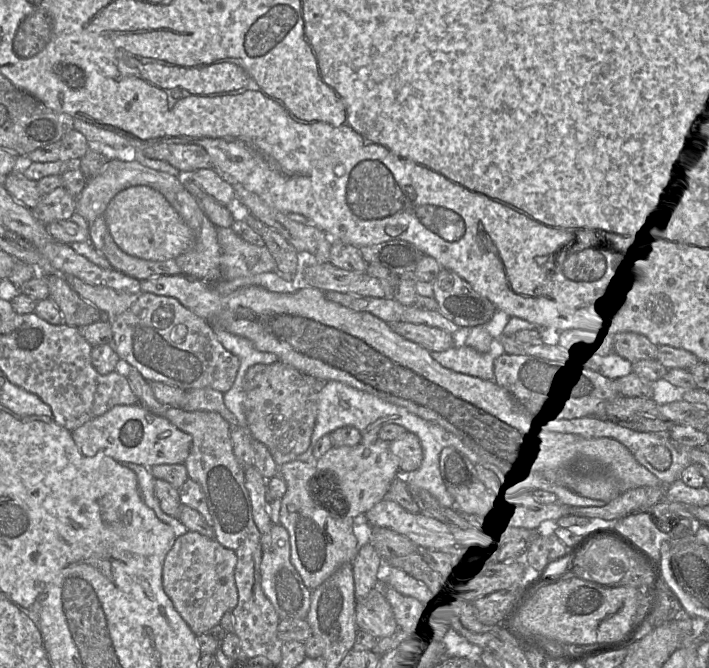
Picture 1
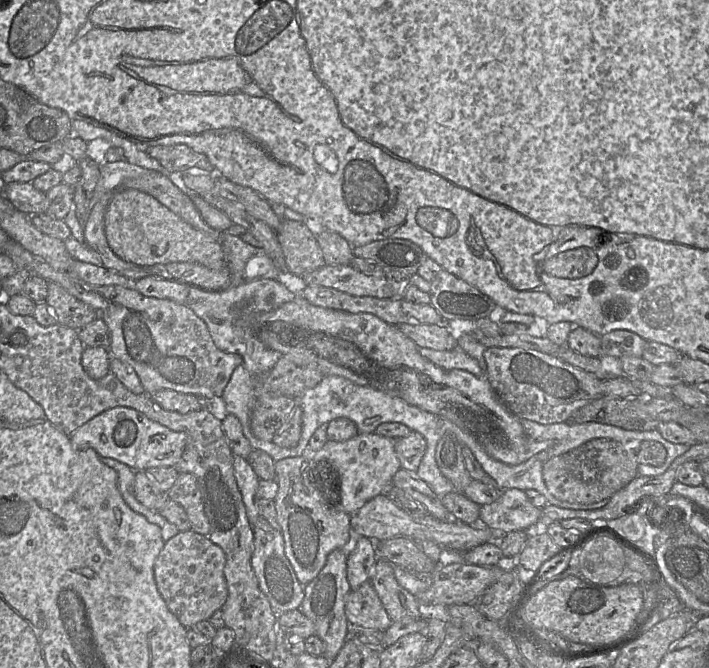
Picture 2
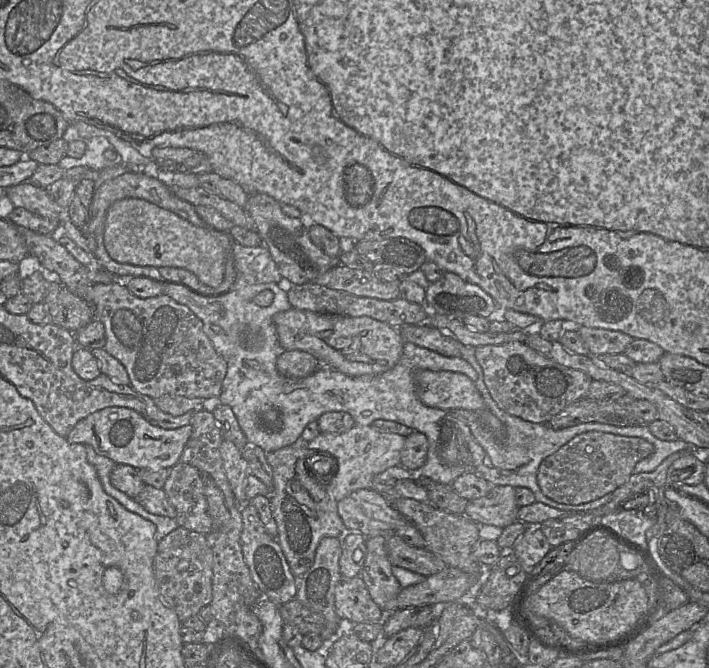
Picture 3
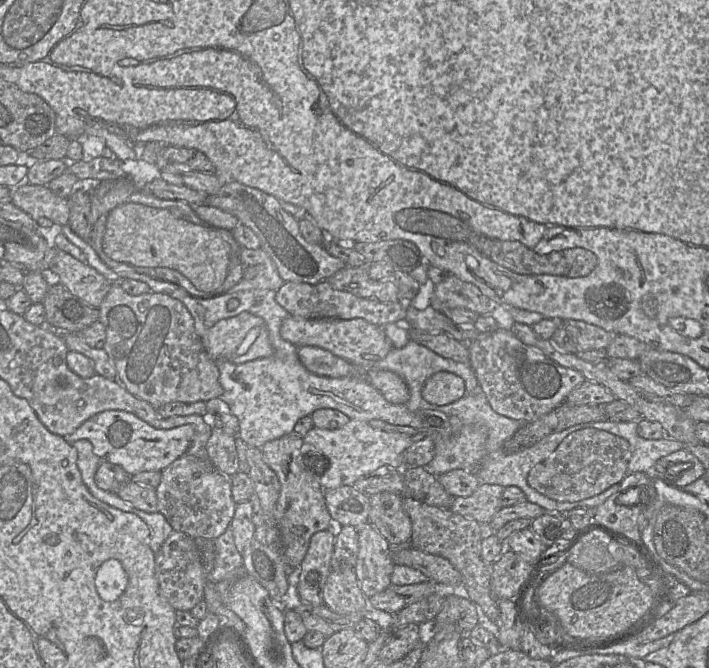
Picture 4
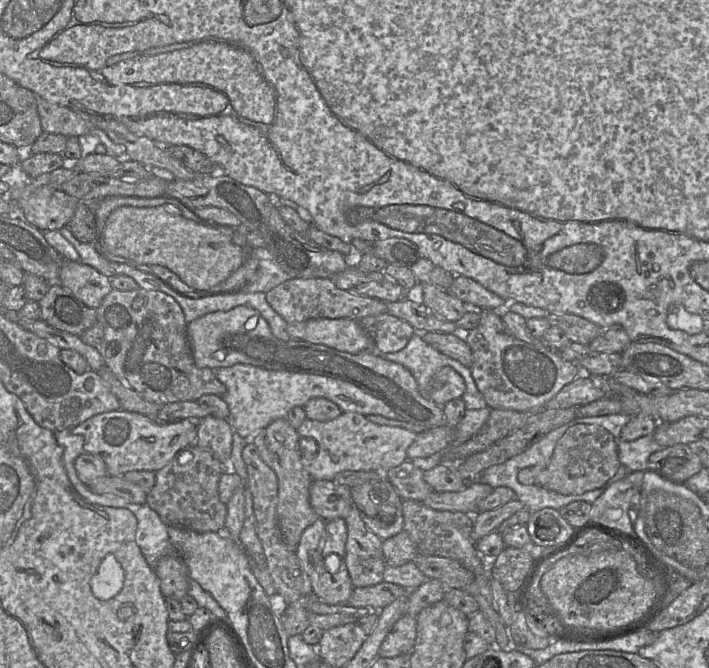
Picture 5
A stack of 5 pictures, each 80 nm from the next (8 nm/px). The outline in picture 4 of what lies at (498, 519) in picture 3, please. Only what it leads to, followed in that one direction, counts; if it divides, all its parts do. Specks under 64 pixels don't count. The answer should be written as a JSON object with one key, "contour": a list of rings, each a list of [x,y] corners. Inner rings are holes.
{"contour":[[[481,483],[468,497],[454,497],[449,509],[459,515],[472,518],[480,524],[489,524],[502,508],[501,495],[504,487]]]}

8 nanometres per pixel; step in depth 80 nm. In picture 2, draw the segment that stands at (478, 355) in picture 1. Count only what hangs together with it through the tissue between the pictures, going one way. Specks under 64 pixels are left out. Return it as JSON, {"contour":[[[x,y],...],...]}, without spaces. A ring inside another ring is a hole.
{"contour":[[[418,347],[419,353],[433,364],[446,369],[461,369],[468,371],[480,379],[487,379],[487,373],[481,370],[476,359],[456,347],[451,351],[439,351]]]}

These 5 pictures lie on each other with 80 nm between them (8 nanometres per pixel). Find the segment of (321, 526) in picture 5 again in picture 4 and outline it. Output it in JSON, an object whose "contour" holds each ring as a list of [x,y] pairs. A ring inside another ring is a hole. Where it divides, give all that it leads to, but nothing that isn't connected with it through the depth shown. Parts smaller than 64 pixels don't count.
{"contour":[[[329,530],[319,531],[310,539],[303,559],[297,584],[297,593],[302,602],[313,606],[324,604],[323,590],[331,573],[331,560],[335,537]]]}

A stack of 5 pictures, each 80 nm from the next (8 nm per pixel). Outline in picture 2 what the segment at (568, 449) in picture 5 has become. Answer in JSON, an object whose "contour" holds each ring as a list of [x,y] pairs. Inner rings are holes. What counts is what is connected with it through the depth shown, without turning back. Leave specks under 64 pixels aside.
{"contour":[[[595,438],[558,456],[542,467],[542,476],[549,492],[558,500],[570,503],[595,503],[609,499],[614,493],[639,476],[638,466],[662,466],[667,450],[656,441],[631,440],[621,443],[611,439]]]}

